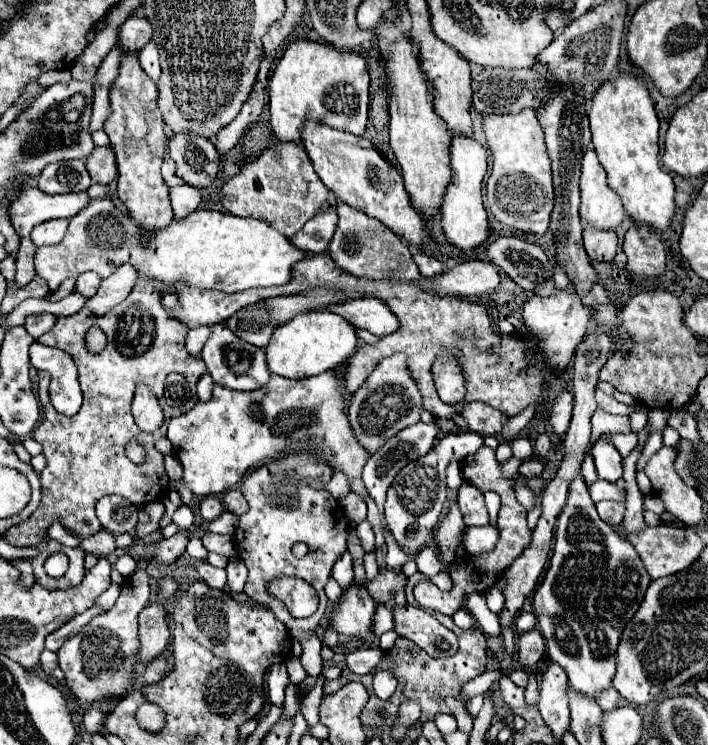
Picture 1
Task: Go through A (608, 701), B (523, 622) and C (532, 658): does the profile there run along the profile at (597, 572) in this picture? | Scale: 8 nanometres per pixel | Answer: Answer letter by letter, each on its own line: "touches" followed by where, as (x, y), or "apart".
A: touches (602, 692)
B: touches (535, 619)
C: touches (543, 640)

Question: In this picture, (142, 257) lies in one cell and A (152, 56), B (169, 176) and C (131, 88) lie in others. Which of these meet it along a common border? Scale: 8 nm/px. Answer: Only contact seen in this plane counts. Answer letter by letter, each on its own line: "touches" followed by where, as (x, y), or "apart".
A: apart
B: apart
C: touches (143, 230)

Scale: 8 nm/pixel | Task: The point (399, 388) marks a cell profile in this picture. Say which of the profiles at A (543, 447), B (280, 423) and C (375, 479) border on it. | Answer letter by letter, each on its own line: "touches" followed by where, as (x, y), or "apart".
A: apart
B: touches (354, 430)
C: touches (395, 435)

